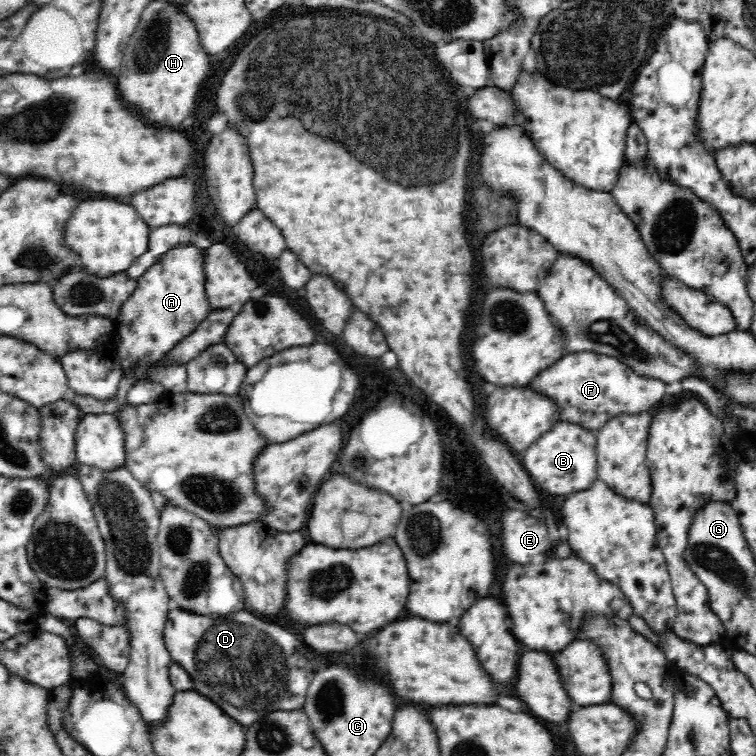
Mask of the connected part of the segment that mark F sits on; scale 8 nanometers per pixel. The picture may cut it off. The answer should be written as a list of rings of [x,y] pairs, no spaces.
[[[594,351],[568,353],[536,378],[538,380],[532,380],[527,386],[540,389],[558,401],[562,409],[560,420],[582,425],[594,432],[614,416],[648,412],[658,408],[658,404],[664,404],[666,398],[666,382],[660,377],[638,373],[620,358]]]

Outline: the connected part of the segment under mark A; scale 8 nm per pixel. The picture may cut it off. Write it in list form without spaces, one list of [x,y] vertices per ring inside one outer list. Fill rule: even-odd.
[[[178,243],[137,278],[137,289],[122,304],[114,322],[115,332],[121,337],[116,349],[122,368],[159,359],[177,342],[189,336],[209,315],[205,259],[205,247],[195,243]]]

